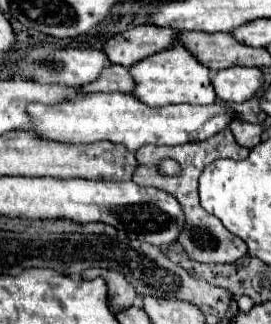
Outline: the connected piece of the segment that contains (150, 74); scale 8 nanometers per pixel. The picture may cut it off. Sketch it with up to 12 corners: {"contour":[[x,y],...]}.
{"contour":[[175,44],[129,68],[147,106],[213,104],[211,70]]}

